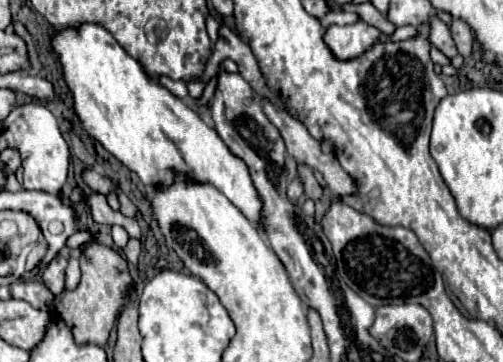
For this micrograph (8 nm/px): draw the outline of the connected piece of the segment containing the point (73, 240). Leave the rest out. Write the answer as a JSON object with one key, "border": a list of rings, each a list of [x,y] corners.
{"border":[[[78,231],[78,233],[74,233],[74,235],[68,239],[68,247],[70,247],[70,249],[78,249],[78,247],[90,243],[90,241],[92,241],[92,233],[90,233],[90,231]]]}

